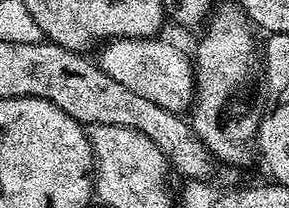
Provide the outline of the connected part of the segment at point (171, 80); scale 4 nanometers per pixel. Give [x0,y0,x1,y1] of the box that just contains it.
[97,37,195,113]

